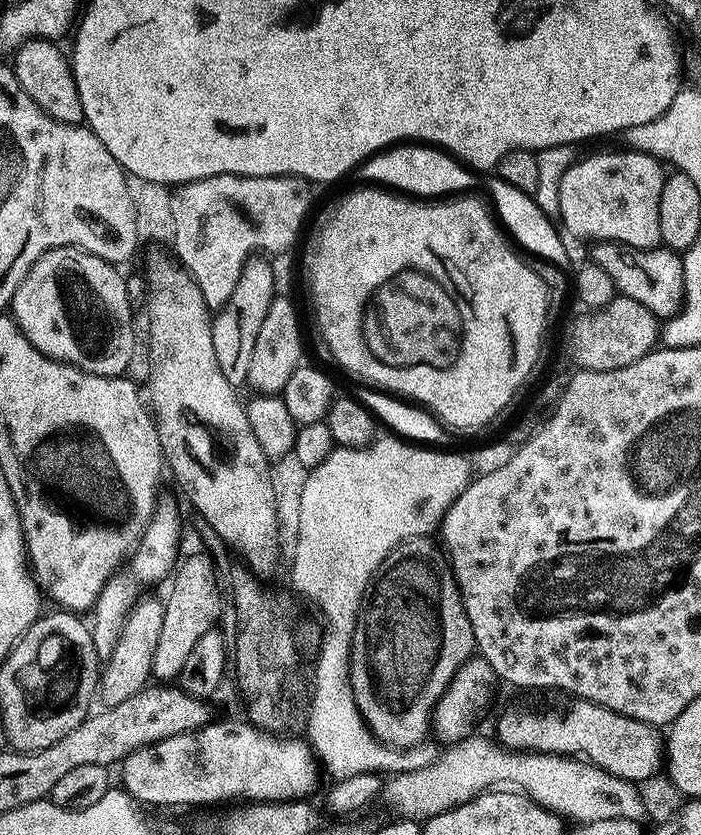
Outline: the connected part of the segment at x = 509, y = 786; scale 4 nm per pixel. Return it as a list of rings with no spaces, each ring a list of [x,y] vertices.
[[[472,735],[457,739],[453,743],[457,744],[446,749],[433,764],[393,775],[383,789],[383,798],[404,818],[437,816],[489,790],[519,792],[543,808],[547,804],[636,804],[642,799],[633,781],[618,778],[583,758],[505,750],[491,739]]]

